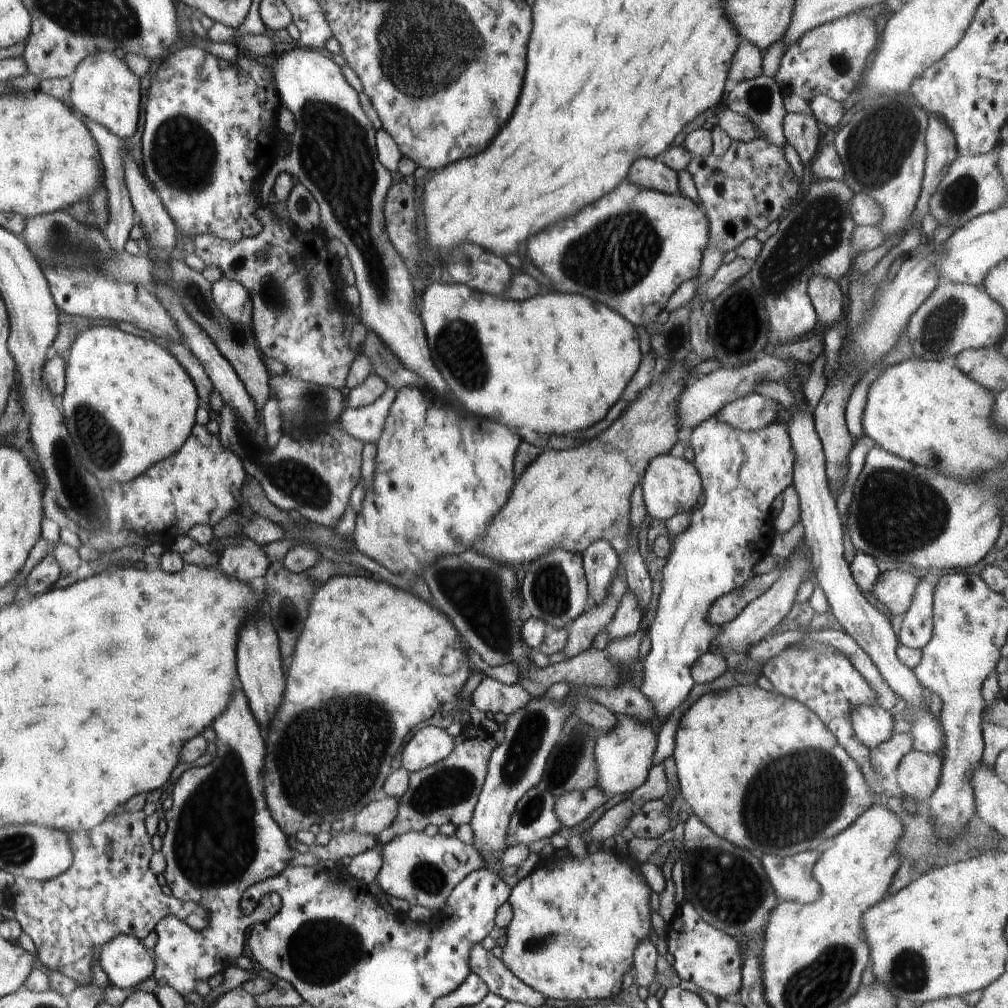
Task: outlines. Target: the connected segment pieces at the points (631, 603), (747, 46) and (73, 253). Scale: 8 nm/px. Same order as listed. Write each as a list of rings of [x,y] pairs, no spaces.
[[[628,590],[620,601],[610,624],[607,626],[609,640],[622,640],[636,634],[642,628],[642,612],[636,596]]]
[[[746,39],[740,40],[740,46],[732,58],[728,72],[729,85],[762,75],[763,55],[764,53],[755,44]]]
[[[65,209],[49,212],[27,219],[26,230],[22,232],[21,239],[28,249],[35,255],[40,265],[48,268],[66,268],[66,270],[89,270],[98,273],[100,278],[126,282],[145,286],[148,292],[156,294],[156,274],[150,256],[146,254],[132,255],[125,250],[116,252],[108,244],[107,237],[100,228],[88,228],[88,224],[80,224],[78,219]]]

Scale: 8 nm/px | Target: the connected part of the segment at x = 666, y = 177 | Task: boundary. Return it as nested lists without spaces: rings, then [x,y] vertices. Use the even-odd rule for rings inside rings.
[[[640,158],[632,164],[630,182],[636,186],[664,194],[678,194],[678,173],[656,159]]]

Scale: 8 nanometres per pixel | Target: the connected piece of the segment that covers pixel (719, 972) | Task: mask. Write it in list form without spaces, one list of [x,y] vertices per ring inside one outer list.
[[[686,896],[669,923],[666,938],[668,950],[674,956],[674,970],[680,980],[694,982],[700,989],[714,994],[718,999],[737,999],[743,977],[739,942],[711,924],[706,924]]]

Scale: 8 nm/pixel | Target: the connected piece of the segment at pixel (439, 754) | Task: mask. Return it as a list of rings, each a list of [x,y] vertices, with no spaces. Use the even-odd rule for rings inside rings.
[[[420,728],[402,750],[401,766],[408,772],[422,770],[444,760],[454,748],[454,740],[445,729]]]

